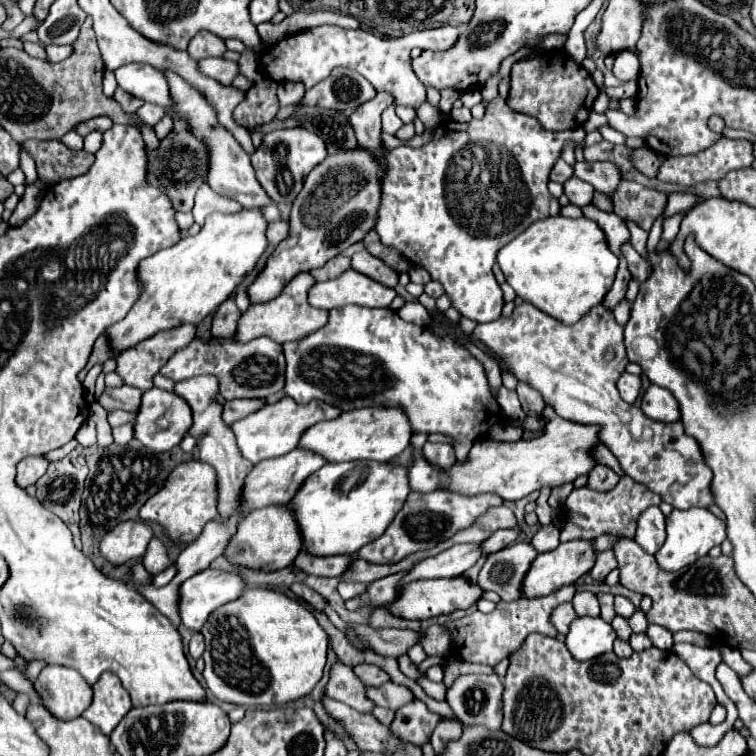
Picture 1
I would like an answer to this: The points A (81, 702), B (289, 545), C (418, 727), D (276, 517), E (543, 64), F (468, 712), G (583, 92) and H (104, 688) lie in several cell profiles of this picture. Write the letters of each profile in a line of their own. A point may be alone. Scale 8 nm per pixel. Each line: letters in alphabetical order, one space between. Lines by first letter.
A
B D
C
E G
F
H

